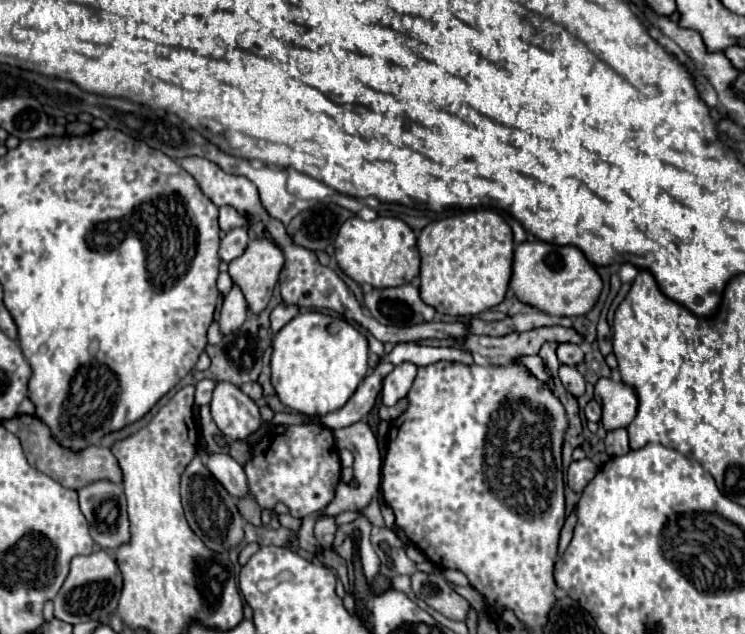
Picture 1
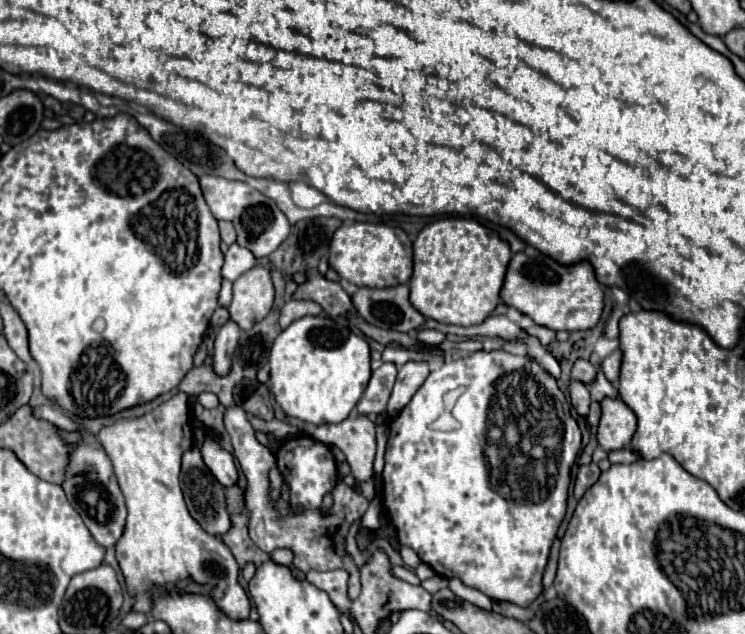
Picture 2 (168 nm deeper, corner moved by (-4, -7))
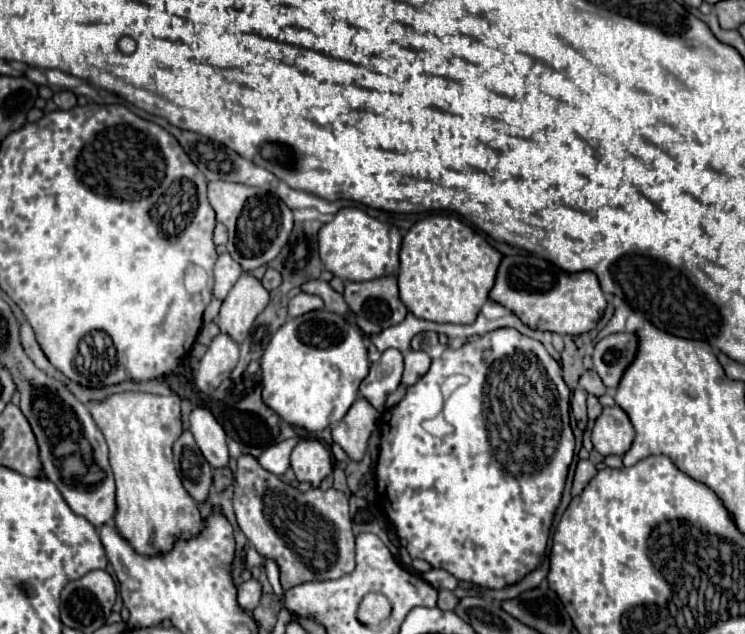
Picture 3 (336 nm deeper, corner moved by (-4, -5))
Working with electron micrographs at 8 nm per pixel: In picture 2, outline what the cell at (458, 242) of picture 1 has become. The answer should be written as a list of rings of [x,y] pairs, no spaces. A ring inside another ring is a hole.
[[[447,217],[429,223],[413,241],[409,301],[427,319],[453,325],[479,325],[499,303],[509,259],[509,245],[475,219]]]

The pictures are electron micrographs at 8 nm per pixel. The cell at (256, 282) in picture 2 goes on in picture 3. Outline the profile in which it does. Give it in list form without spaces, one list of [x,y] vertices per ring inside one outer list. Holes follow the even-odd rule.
[[[243,273],[223,299],[217,325],[223,333],[229,333],[237,343],[241,343],[267,303],[269,291],[261,285],[261,281],[251,273]]]

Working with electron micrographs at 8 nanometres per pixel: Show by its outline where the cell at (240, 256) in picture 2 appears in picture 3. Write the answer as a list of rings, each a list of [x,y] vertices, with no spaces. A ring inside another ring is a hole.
[[[227,251],[221,253],[219,261],[215,265],[215,287],[213,287],[213,295],[219,297],[219,299],[223,299],[231,291],[231,287],[235,285],[235,281],[241,277],[241,273],[243,273],[241,265],[237,265],[237,261],[233,261]]]

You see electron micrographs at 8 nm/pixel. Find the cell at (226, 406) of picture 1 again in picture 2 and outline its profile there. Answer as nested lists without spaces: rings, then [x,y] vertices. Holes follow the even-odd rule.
[[[233,405],[227,409],[225,429],[231,435],[233,455],[237,457],[237,461],[247,477],[243,501],[245,501],[245,511],[249,515],[249,537],[253,539],[253,543],[265,553],[271,553],[273,549],[293,551],[293,567],[303,573],[313,571],[313,569],[315,571],[333,571],[333,569],[349,571],[351,599],[355,599],[361,591],[361,583],[359,583],[359,569],[357,569],[353,557],[347,553],[347,533],[349,533],[349,525],[355,519],[363,517],[363,513],[369,507],[369,501],[357,489],[347,487],[341,481],[333,489],[333,505],[329,509],[313,509],[313,511],[305,511],[297,517],[281,517],[281,513],[277,509],[277,501],[271,499],[269,471],[275,461],[273,453],[255,439],[255,431],[253,431],[251,423],[247,421],[245,411],[241,407]]]

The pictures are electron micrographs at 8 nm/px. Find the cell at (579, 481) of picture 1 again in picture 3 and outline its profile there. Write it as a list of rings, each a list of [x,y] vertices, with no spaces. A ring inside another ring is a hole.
[[[579,461],[577,463],[577,471],[575,471],[571,493],[573,495],[579,495],[583,491],[583,487],[595,477],[595,473],[597,473],[597,469],[595,469],[595,465],[591,461]]]

